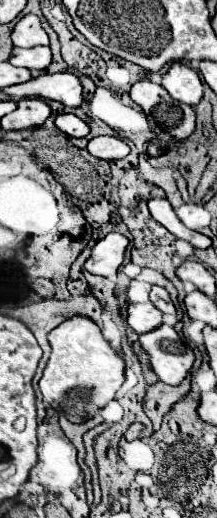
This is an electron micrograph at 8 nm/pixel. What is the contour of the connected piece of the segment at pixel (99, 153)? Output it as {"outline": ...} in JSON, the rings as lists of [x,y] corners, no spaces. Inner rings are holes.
{"outline":[[[93,137],[87,145],[89,153],[97,159],[115,161],[129,155],[129,145],[119,137]]]}

